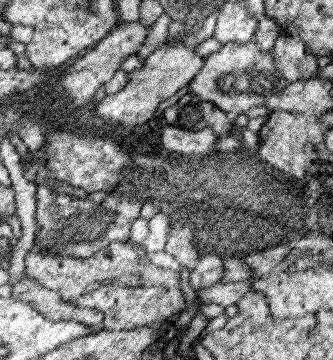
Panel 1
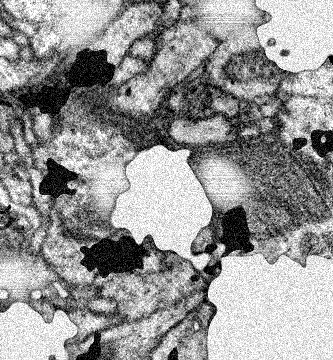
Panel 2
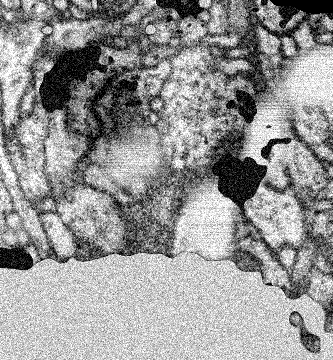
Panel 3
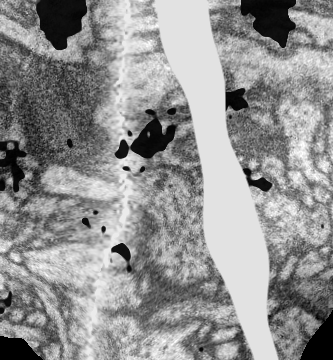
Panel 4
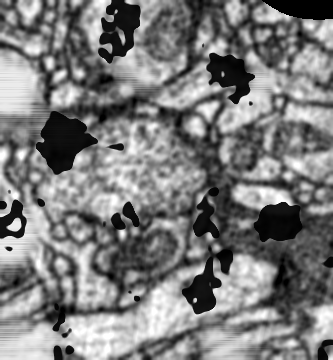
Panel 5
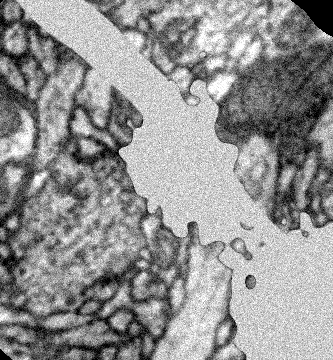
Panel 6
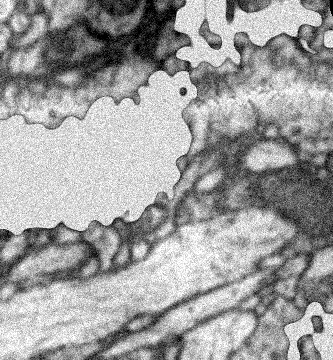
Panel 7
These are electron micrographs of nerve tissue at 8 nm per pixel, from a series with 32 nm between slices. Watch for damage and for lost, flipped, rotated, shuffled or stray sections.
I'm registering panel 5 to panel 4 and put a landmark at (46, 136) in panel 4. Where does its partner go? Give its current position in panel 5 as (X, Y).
(309, 236)

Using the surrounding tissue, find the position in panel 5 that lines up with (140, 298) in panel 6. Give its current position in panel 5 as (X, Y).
(96, 266)

